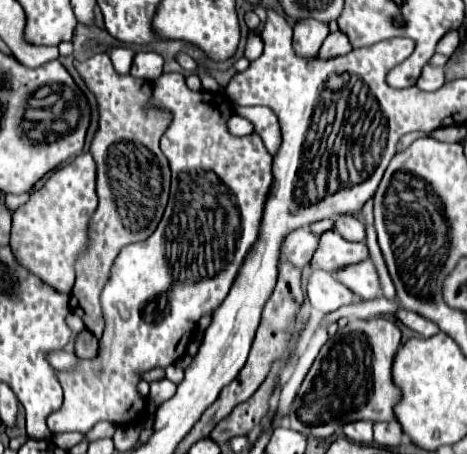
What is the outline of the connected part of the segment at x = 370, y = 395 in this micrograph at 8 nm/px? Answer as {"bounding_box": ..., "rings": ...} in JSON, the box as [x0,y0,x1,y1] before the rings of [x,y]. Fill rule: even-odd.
{"bounding_box":[288,318,400,438],"rings":[[[386,318],[348,322],[328,338],[306,374],[288,414],[290,428],[312,438],[328,438],[354,420],[394,420],[400,390],[390,378],[390,370],[398,348],[400,328],[394,322]]]}

